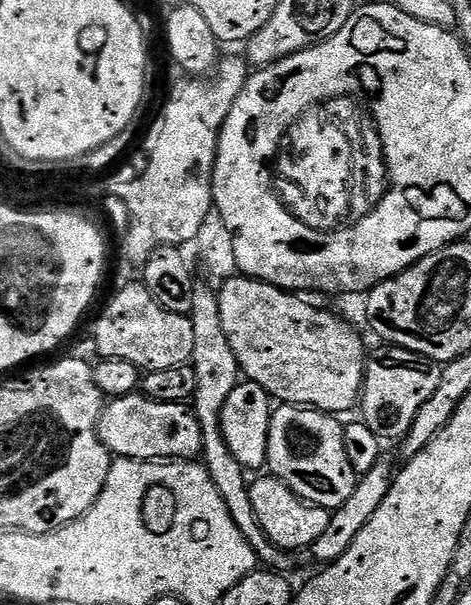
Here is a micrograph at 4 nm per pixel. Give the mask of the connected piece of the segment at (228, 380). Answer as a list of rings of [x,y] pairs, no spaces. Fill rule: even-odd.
[[[202,277],[195,278],[195,293],[190,311],[190,320],[194,322],[196,345],[192,366],[198,378],[198,389],[192,400],[192,410],[202,426],[202,442],[204,444],[204,465],[216,485],[220,489],[220,497],[224,497],[224,505],[228,505],[228,513],[232,513],[232,521],[244,533],[248,545],[252,545],[254,556],[263,568],[279,573],[289,572],[295,556],[288,551],[282,551],[270,543],[270,538],[260,529],[260,521],[256,517],[256,509],[252,507],[250,483],[247,472],[236,461],[232,449],[228,449],[226,438],[222,436],[222,410],[232,397],[232,389],[240,382],[240,368],[236,361],[236,353],[232,353],[232,345],[228,345],[228,337],[224,337],[224,325],[220,325],[220,305],[215,288],[209,287]]]

